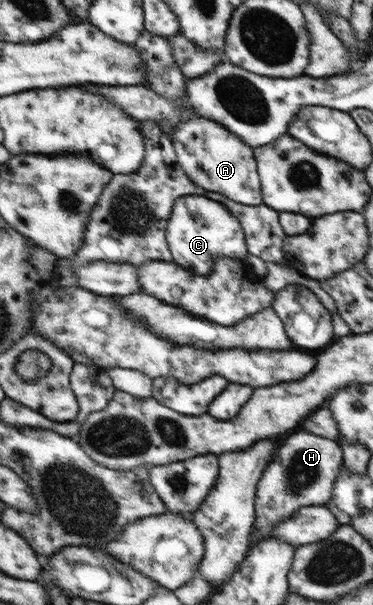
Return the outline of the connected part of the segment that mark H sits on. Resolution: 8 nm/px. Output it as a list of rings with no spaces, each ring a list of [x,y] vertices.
[[[303,428],[288,433],[260,478],[255,500],[256,528],[253,534],[259,538],[269,538],[281,521],[287,520],[301,508],[330,502],[343,464],[343,451],[338,440],[323,438]]]

